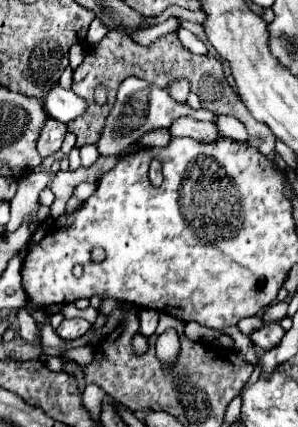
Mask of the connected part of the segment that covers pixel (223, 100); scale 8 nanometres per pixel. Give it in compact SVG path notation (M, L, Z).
M111 31L109 35L105 35L99 43L87 47L85 59L83 63L75 69L73 73L73 91L81 97L85 97L87 101L93 101L93 89L97 83L105 83L109 87L109 101L103 109L97 109L95 113L85 113L85 117L79 117L77 121L71 121L67 127L69 131L73 131L77 135L77 147L83 147L87 143L97 143L105 121L109 117L109 111L115 105L117 99L117 89L119 85L127 79L127 77L141 77L145 81L151 81L155 85L167 87L169 81L173 79L181 79L185 77L191 83L191 91L199 95L203 109L215 113L215 115L233 115L237 117L249 133L249 145L255 147L257 151L265 153L271 161L275 161L275 135L269 131L269 127L261 121L257 121L249 109L245 107L245 103L237 97L237 93L231 89L231 85L227 83L225 75L223 75L223 65L219 59L215 59L213 55L195 55L189 49L185 49L175 33L163 35L159 37L155 43L151 43L149 47L137 45L129 35L121 33L121 31Z

